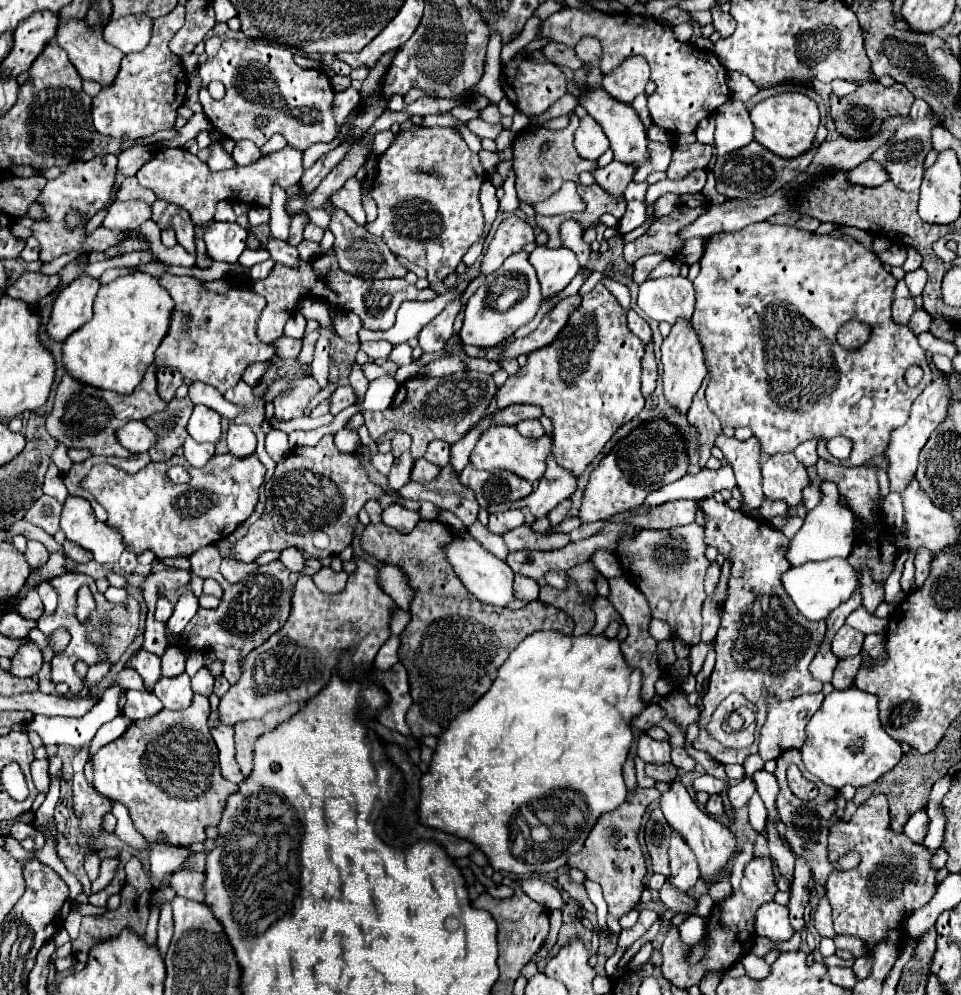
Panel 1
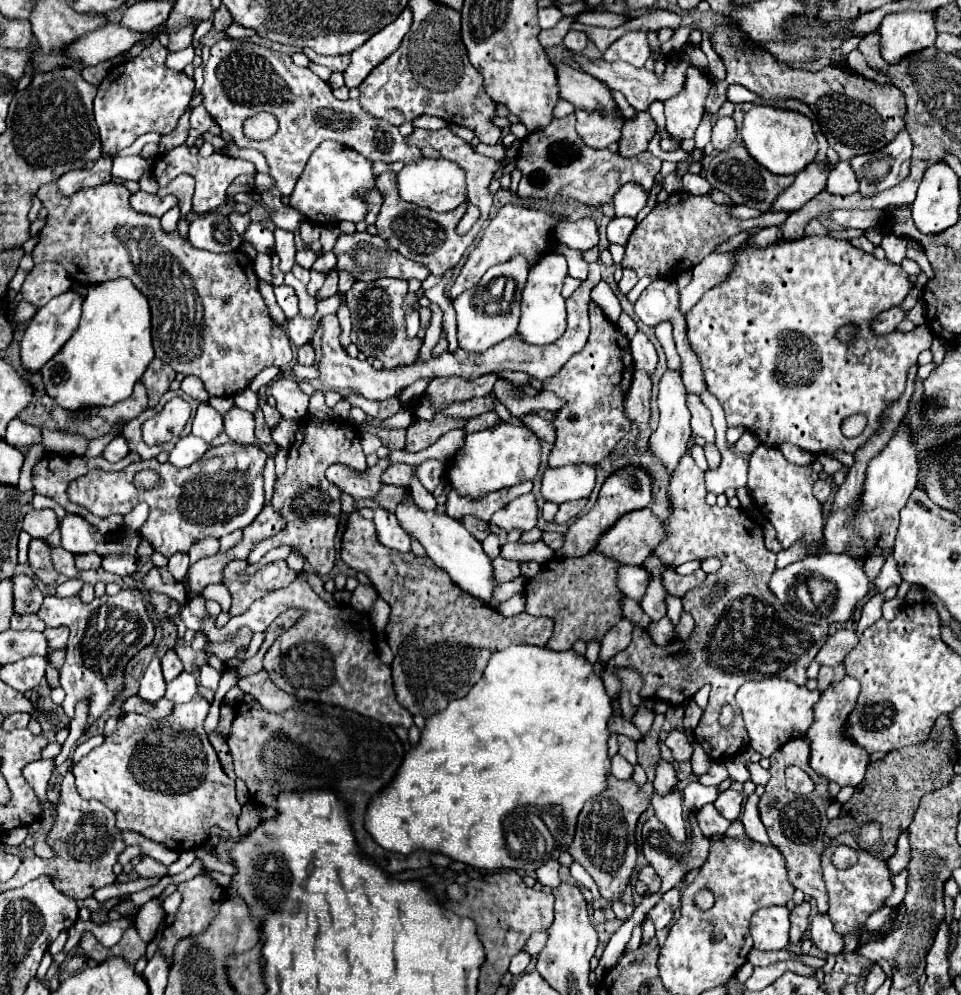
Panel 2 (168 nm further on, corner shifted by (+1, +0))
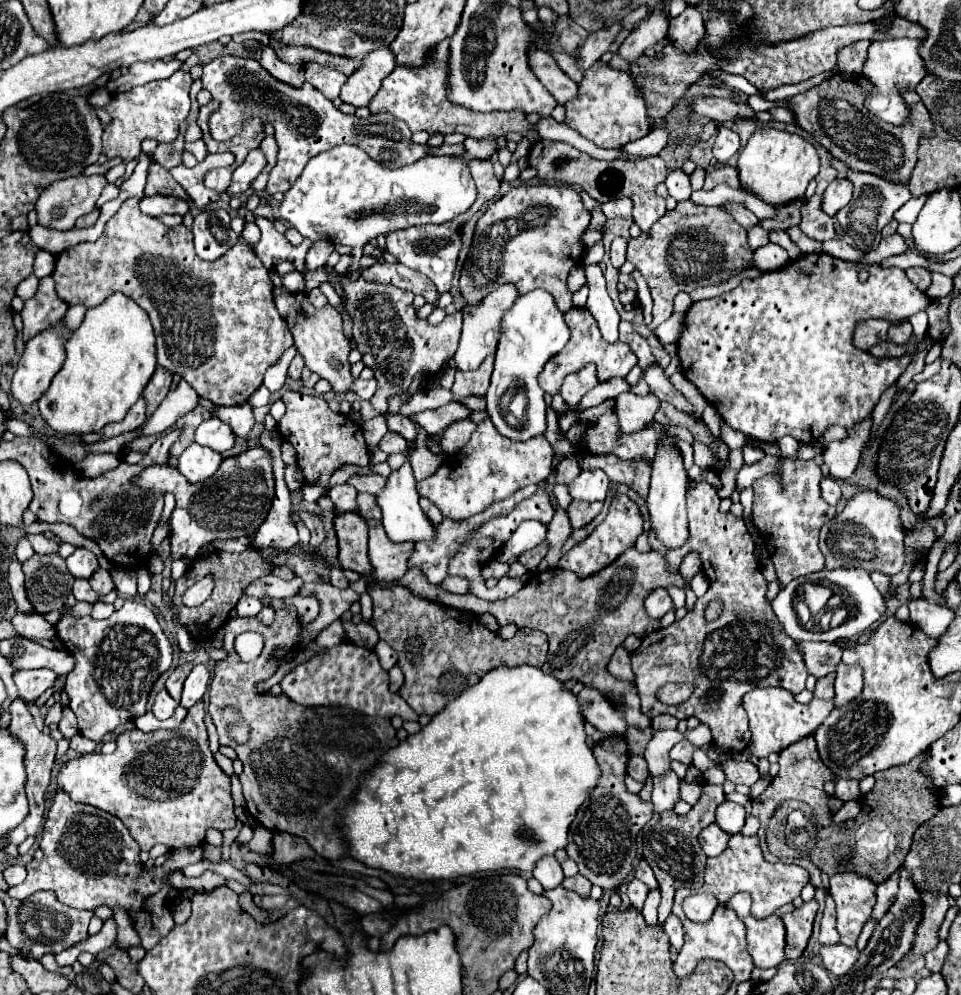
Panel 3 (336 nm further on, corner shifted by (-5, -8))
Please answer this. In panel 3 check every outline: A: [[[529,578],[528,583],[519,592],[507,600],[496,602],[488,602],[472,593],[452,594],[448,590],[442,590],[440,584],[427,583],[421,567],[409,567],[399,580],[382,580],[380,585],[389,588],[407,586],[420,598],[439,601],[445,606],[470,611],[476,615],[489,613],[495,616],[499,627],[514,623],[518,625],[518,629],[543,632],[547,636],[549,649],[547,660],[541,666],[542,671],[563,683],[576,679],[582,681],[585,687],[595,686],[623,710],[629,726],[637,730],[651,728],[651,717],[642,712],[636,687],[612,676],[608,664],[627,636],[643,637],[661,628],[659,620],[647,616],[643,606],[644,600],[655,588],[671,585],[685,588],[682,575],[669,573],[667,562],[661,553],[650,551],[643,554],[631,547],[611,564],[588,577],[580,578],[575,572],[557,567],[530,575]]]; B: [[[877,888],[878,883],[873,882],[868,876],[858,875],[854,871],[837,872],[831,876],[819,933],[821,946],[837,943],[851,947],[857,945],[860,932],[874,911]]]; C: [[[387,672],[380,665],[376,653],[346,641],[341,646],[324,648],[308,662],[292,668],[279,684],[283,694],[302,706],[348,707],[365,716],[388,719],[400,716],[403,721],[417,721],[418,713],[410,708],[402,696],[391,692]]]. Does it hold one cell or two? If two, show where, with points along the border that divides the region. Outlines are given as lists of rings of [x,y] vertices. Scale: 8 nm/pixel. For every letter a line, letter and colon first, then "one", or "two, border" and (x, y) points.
A: one
B: two, border (828, 889), (835, 904), (836, 916), (834, 925), (838, 933), (839, 942)
C: one

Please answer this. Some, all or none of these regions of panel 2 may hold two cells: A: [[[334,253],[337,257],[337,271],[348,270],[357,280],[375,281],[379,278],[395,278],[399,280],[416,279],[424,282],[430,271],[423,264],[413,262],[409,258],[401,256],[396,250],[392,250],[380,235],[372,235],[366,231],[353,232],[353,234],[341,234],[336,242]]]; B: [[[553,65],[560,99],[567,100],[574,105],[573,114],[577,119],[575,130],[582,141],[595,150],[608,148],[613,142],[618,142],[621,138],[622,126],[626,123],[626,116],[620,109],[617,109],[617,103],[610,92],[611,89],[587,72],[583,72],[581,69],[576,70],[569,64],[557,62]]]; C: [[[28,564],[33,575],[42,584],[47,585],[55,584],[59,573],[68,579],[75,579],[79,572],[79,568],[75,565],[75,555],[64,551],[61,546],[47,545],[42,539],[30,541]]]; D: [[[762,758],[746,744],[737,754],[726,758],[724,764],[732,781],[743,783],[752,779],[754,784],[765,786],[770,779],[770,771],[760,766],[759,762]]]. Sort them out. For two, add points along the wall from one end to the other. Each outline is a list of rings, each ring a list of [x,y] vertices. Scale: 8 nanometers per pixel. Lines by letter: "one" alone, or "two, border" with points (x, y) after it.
A: one
B: two, border (575, 109), (602, 109), (609, 112), (616, 109)
C: two, border (49, 545), (51, 561), (59, 572)
D: two, border (758, 762), (751, 760), (746, 765), (750, 778)

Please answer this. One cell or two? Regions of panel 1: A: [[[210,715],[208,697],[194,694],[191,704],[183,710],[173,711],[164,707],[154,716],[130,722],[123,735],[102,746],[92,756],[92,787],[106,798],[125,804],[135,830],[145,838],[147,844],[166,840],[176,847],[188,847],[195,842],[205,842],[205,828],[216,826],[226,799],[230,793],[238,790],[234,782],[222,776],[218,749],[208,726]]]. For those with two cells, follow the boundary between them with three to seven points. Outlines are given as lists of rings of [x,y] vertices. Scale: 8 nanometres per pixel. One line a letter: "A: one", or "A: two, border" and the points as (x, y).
A: one

